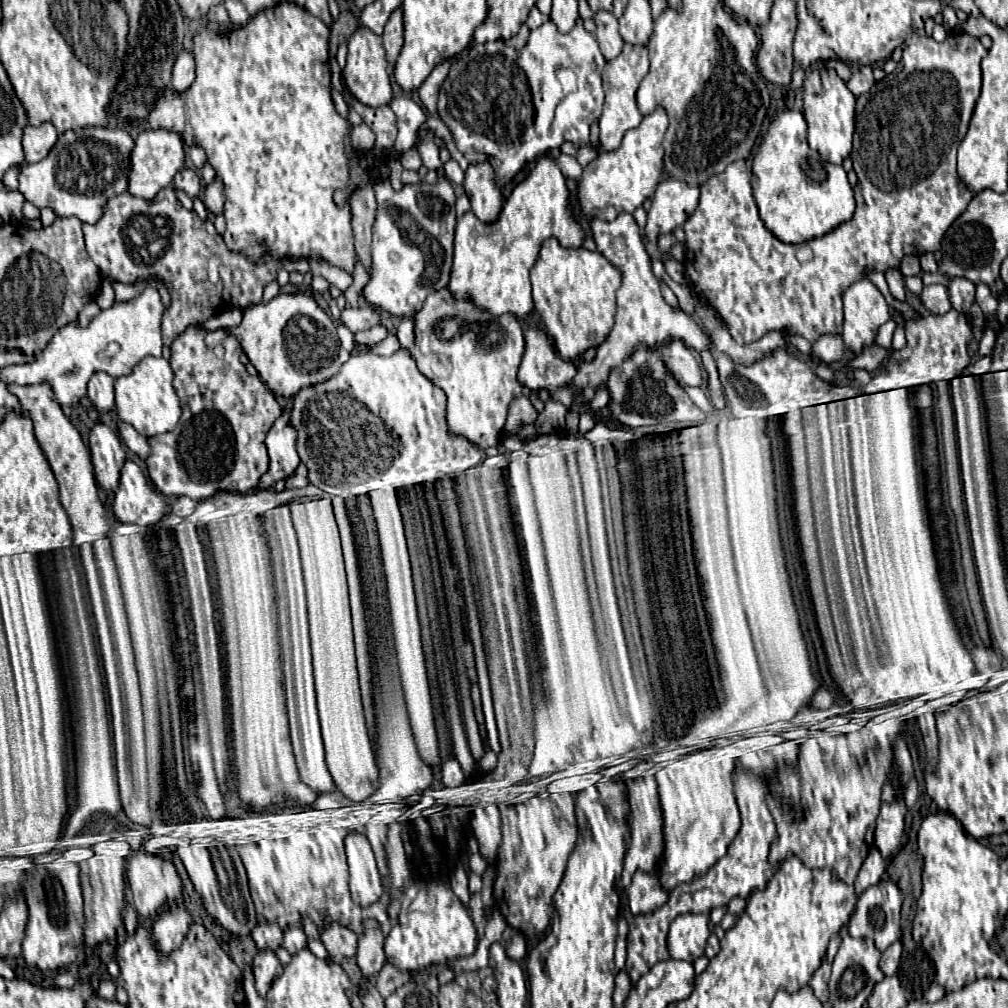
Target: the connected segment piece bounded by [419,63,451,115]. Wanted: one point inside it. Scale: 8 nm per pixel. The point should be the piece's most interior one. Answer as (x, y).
(428, 91)

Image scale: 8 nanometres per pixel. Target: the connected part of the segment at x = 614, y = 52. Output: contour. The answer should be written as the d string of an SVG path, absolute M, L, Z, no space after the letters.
M597 11L593 17L597 29L595 29L595 39L601 47L601 53L605 55L607 61L615 59L621 53L623 47L623 39L619 35L619 25L617 25L617 17L607 13L607 11Z

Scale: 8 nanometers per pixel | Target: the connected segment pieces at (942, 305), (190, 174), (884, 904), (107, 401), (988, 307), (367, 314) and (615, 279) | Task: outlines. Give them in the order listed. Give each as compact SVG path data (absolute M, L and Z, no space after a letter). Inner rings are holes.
M929 285L929 287L923 287L921 295L919 295L921 303L925 305L927 311L931 313L947 313L951 309L949 305L949 299L947 299L947 289L943 285Z
M183 169L183 171L179 171L179 175L175 175L173 185L175 185L175 189L185 191L193 199L201 191L201 175L193 169Z
M883 879L875 887L869 887L859 895L859 907L855 907L855 919L849 923L849 935L871 935L879 943L879 949L885 951L901 937L901 905L903 893L893 881Z
M93 375L91 383L87 387L87 397L93 403L93 407L99 413L109 413L115 409L115 389L113 381L109 375Z
M977 283L975 285L977 291L975 291L975 303L981 307L981 311L985 313L985 317L991 321L995 311L997 311L997 297L989 291L989 287L985 283Z
M345 307L341 311L341 323L351 331L351 333L357 333L357 331L363 331L363 329L369 329L373 325L379 325L381 319L379 315L375 315L369 307Z
M555 237L543 245L531 269L533 301L561 359L571 361L607 339L615 323L615 291L621 287L621 279L623 273L597 251L563 247Z

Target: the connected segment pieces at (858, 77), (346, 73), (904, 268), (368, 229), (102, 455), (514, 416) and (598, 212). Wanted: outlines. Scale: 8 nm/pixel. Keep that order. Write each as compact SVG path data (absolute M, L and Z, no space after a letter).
M865 65L865 67L857 69L857 71L851 75L851 79L847 81L847 87L851 87L851 91L853 91L855 97L859 97L859 95L867 93L867 91L871 89L873 83L875 83L875 79L873 79L873 71L871 71L869 65Z
M359 27L349 37L347 43L349 43L349 53L347 53L347 65L343 69L343 79L347 89L353 93L355 99L359 99L369 107L387 105L393 93L391 93L391 75L389 75L389 65L385 61L381 37L377 37L373 31L367 31L365 27Z
M905 255L901 259L901 265L899 265L899 271L907 277L907 275L919 275L921 273L921 267L919 267L919 259L915 255Z
M361 187L351 197L353 211L353 233L355 233L355 249L367 273L371 273L371 239L373 239L373 223L377 217L377 201L373 187Z
M97 423L89 433L89 449L93 471L99 485L105 491L115 491L119 485L119 473L125 465L125 449L113 429L103 423Z
M521 395L513 401L513 407L509 407L509 417L505 423L505 431L517 433L521 423L535 423L537 421L537 411L533 409L529 397Z
M657 105L653 113L649 113L637 129L625 133L623 143L617 151L603 151L583 169L583 177L579 183L579 203L587 217L599 219L615 219L619 213L633 213L643 205L645 199L655 195L655 189L663 177L663 139L667 131L669 119L667 111Z

